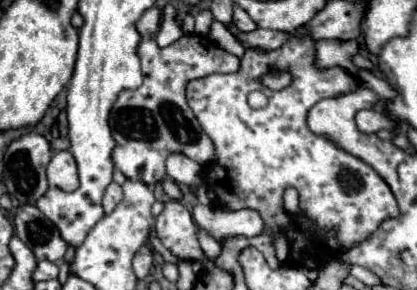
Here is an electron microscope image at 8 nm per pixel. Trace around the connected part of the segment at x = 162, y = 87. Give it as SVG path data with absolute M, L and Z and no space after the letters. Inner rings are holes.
M195 33L177 39L165 49L159 49L155 39L143 39L139 45L139 59L143 85L131 93L123 91L111 109L111 131L117 141L113 151L115 167L127 179L147 185L165 181L165 159L171 153L183 153L203 167L209 167L215 161L215 145L201 129L199 121L193 119L185 87L213 73L237 73L241 69L241 59L223 51L215 41Z

